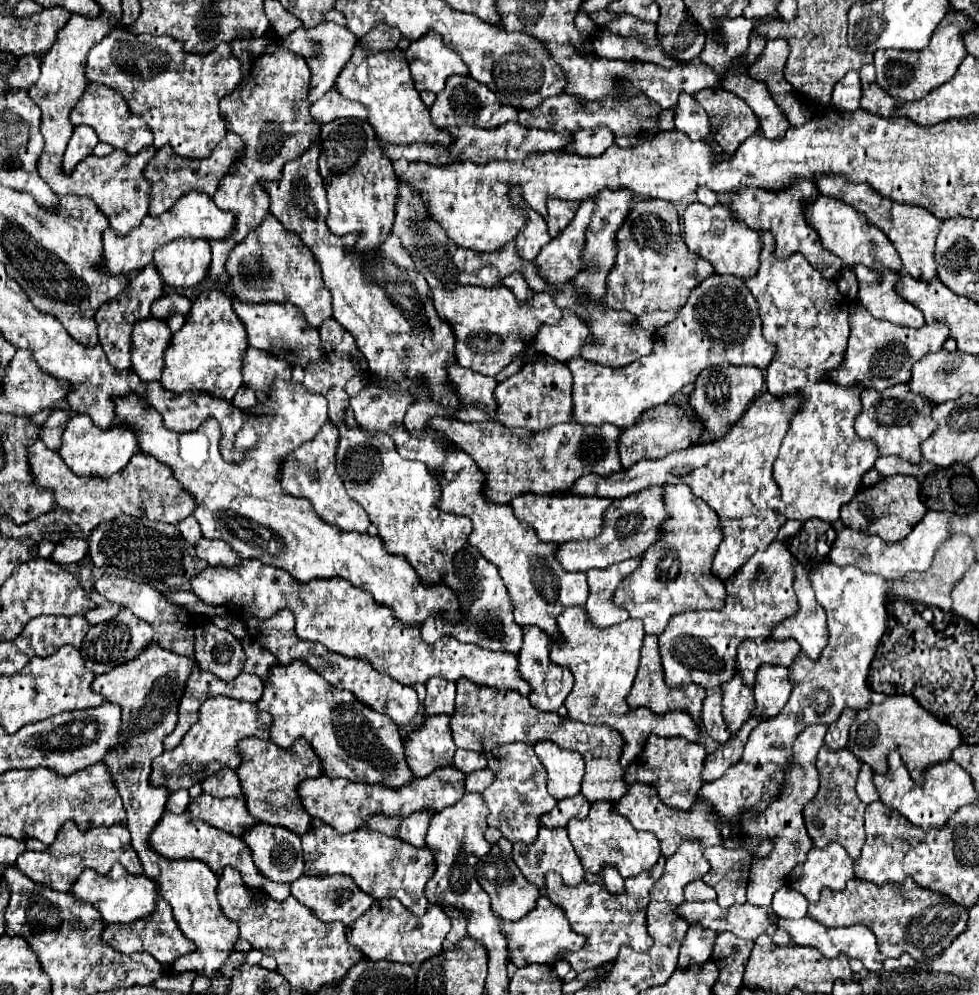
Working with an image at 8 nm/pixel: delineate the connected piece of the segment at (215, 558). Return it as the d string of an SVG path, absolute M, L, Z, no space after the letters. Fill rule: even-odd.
M204 537L196 543L196 555L202 561L206 561L208 565L226 565L226 567L236 565L240 559L236 553L232 553L228 543L220 541L220 539L212 541L212 539L204 539Z

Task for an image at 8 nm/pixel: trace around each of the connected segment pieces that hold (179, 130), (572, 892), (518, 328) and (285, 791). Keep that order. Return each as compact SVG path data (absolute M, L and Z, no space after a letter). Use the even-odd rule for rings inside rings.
M114 29L106 35L98 45L92 47L88 55L86 77L92 83L108 85L128 99L128 105L138 115L144 115L150 131L154 133L154 145L160 149L162 145L170 143L174 153L190 159L206 158L212 149L226 137L226 123L218 113L218 101L232 93L242 81L240 61L230 53L230 43L220 43L218 51L210 51L208 55L188 55L182 49L182 43L170 37L154 37L154 35L134 35L128 29Z
M660 855L658 863L650 871L626 879L626 891L622 895L612 895L604 891L602 885L588 885L586 881L576 887L564 887L564 883L560 883L560 875L548 875L546 895L552 899L552 903L564 907L564 911L570 917L568 921L572 929L588 939L584 949L566 955L566 961L572 965L574 971L582 973L586 969L600 967L606 961L614 961L622 945L628 945L634 951L648 951L648 947L652 947L652 937L648 935L646 929L646 907L650 903L648 891L660 879L664 871L664 863L666 857Z
M456 287L452 291L432 289L430 297L440 317L448 319L456 335L456 355L462 367L476 371L480 375L494 377L502 371L528 343L534 341L542 323L556 325L562 317L562 311L552 303L552 297L534 293L528 303L520 303L514 293L504 287Z
M248 737L240 741L240 755L244 761L236 769L236 773L240 777L250 815L264 823L286 827L296 835L304 835L312 831L312 817L306 817L298 795L298 785L304 779L314 779L322 775L322 763L320 757L314 753L312 745L304 739L296 739L292 747L282 749L272 741ZM294 813L302 813L302 819Z

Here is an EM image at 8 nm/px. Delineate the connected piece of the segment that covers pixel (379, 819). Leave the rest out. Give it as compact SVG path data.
M374 815L372 819L368 819L368 827L374 831L380 831L384 835L392 835L396 837L396 827L400 827L402 819L390 819L390 817L382 817L382 815Z

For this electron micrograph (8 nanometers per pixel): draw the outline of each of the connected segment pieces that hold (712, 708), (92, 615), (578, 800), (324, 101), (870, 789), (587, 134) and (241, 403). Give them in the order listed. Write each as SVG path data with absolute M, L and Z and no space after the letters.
M716 689L706 695L704 705L702 705L702 727L712 739L726 743L730 735L728 735L728 725L724 723L724 717L722 717L722 695L720 693L722 691Z
M92 593L92 599L94 599L94 603L96 603L96 609L92 609L92 611L88 611L88 615L84 615L84 617L88 619L88 623L90 623L90 625L104 623L104 621L112 619L116 613L120 613L120 611L122 611L122 605L112 603L112 601L104 599L104 597L102 597L102 595L98 595L98 593Z
M576 795L570 799L562 799L556 803L552 811L540 817L540 827L566 827L566 823L572 817L584 817L590 809L590 803L584 799L584 795Z
M332 85L332 89L322 97L318 99L314 105L312 105L312 117L324 125L336 117L358 117L358 119L368 119L368 111L362 103L356 103L356 101L348 101L344 99L336 87Z
M862 763L862 771L860 771L860 775L858 775L858 785L856 785L856 791L858 791L858 797L860 797L860 801L862 803L872 803L872 801L876 801L880 795L878 795L878 791L876 791L876 787L874 787L874 781L872 781L872 777L874 777L874 773L872 773L872 769L866 765L866 763Z
M594 127L576 131L576 143L572 143L572 153L578 153L582 157L598 157L608 147L614 145L614 133L608 127Z
M242 387L236 397L232 399L232 403L238 407L238 409L250 409L256 405L256 395L248 389L248 387Z

